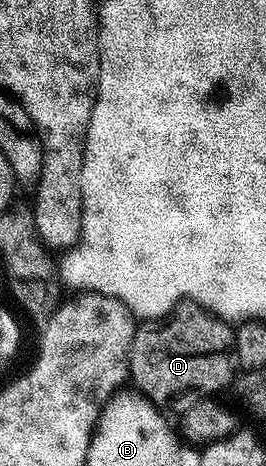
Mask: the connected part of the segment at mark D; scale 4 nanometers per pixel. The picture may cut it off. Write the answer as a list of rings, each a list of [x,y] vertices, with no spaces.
[[[181,303],[166,316],[140,323],[136,327],[129,361],[129,380],[130,383],[135,383],[136,385],[132,385],[160,410],[173,407],[175,400],[181,399],[182,396],[194,397],[198,394],[203,398],[214,397],[219,394],[215,392],[221,391],[222,388],[230,389],[236,376],[235,333],[232,325],[208,312],[200,304]]]

